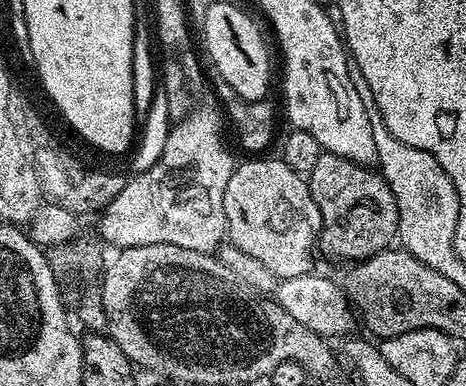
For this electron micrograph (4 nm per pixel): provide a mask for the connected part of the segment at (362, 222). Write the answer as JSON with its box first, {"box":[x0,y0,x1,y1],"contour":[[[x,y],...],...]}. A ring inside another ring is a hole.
{"box":[307,152,399,263],"contour":[[[322,152],[307,180],[321,216],[320,252],[322,249],[327,256],[338,257],[344,263],[356,263],[394,244],[399,211],[395,195],[380,172],[334,153]]]}

